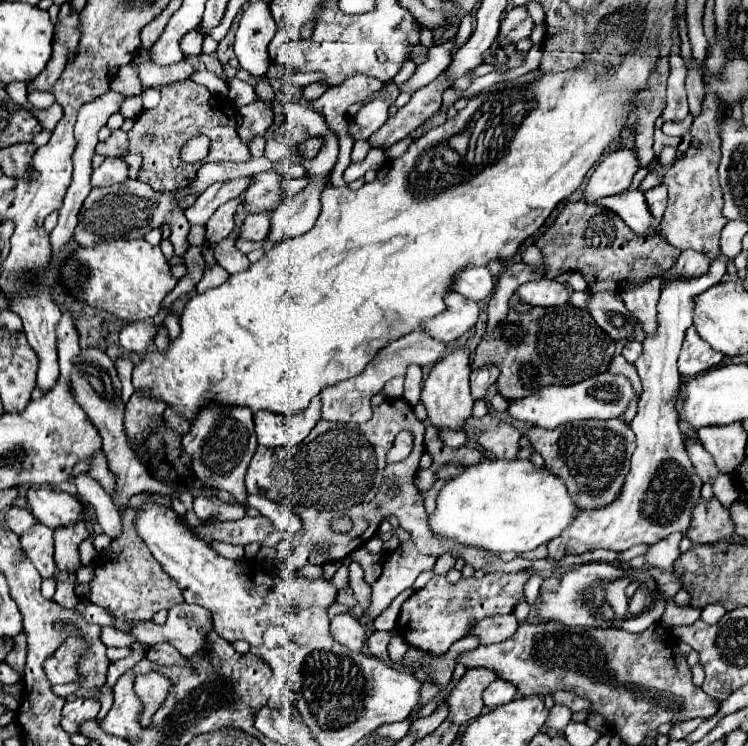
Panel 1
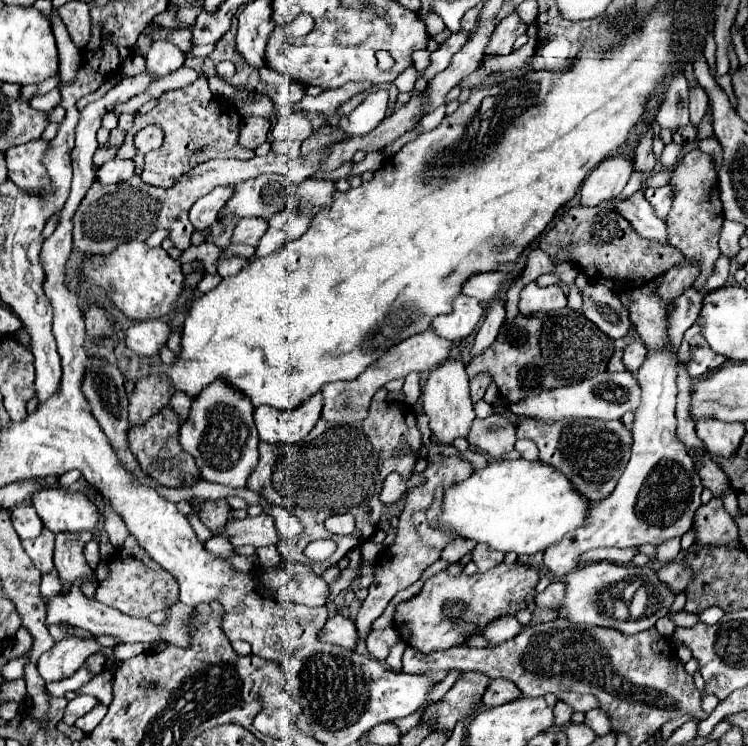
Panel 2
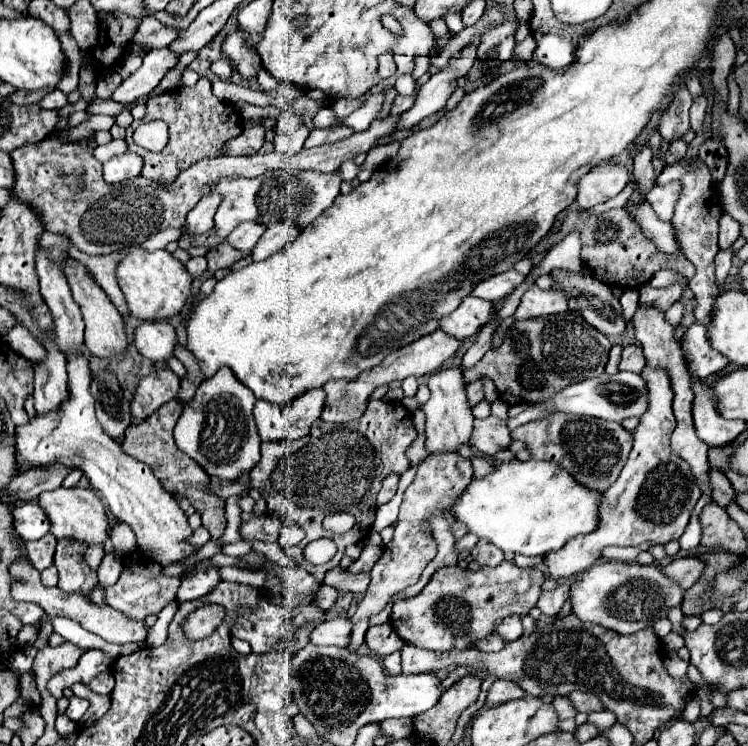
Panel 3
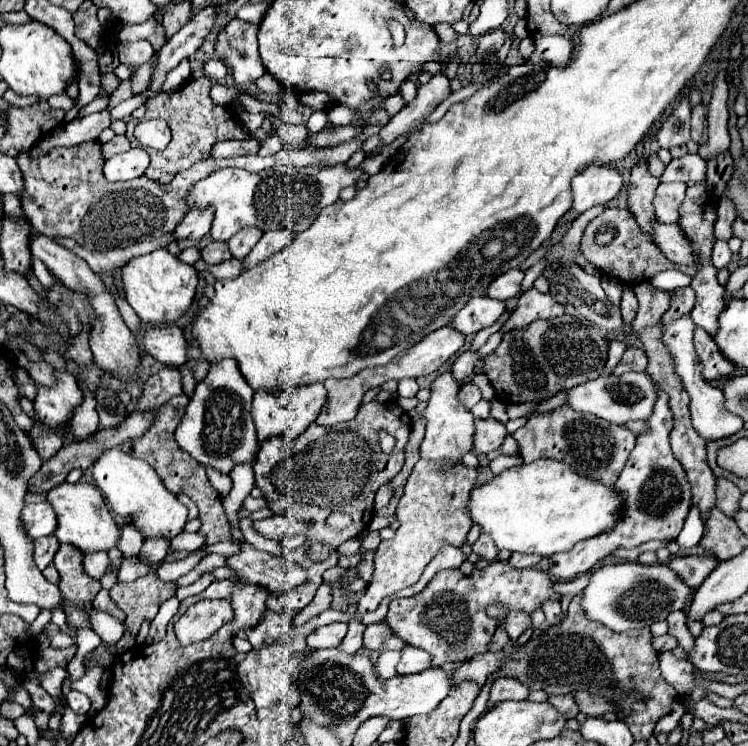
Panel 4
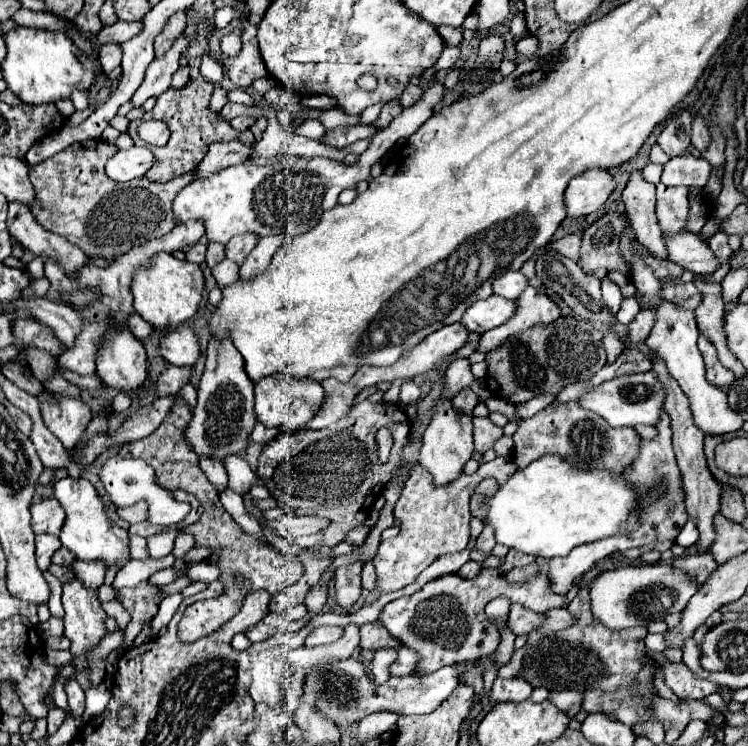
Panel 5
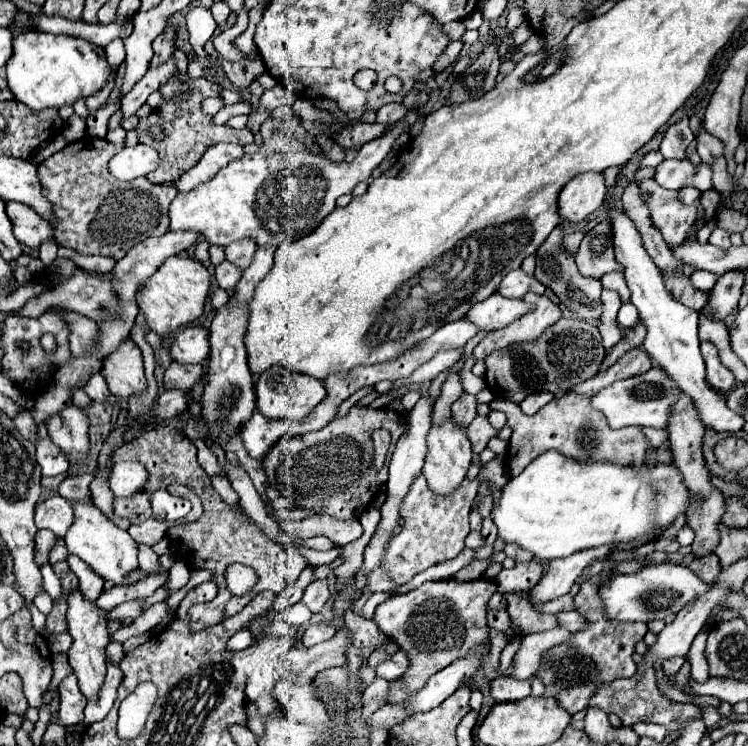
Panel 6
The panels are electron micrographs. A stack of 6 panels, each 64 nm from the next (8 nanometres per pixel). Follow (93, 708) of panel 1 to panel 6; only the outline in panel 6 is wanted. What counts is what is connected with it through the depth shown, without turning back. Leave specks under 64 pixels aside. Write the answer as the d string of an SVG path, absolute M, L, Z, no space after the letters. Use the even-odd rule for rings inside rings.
M70 674L68 678L64 678L58 686L60 692L60 708L56 714L52 714L52 724L60 724L60 726L70 726L70 724L80 724L84 720L84 706L86 706L86 698L82 696L80 688L78 688L78 680L74 678L74 674Z

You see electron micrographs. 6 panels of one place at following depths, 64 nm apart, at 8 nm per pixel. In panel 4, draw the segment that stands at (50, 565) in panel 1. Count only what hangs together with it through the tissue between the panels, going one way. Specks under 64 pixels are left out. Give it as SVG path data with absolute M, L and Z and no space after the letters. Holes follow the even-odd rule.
M44 536L44 538L34 540L34 562L40 570L44 570L52 562L58 546L60 542L54 536Z

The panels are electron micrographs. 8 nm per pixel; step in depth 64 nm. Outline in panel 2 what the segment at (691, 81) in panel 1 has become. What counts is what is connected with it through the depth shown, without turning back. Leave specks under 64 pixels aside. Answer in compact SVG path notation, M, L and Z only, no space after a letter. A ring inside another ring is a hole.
M700 84L690 86L690 122L692 126L698 126L702 122L704 114L708 110L708 96Z

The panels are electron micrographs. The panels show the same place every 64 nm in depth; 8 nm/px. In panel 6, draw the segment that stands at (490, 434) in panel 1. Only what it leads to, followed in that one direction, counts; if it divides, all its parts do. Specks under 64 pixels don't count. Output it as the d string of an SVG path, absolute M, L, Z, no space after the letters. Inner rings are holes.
M476 416L476 418L472 420L472 424L468 426L466 434L470 436L472 450L478 454L478 452L482 452L482 450L486 448L486 442L488 442L492 436L496 436L498 432L490 426L490 422L488 422L486 416Z

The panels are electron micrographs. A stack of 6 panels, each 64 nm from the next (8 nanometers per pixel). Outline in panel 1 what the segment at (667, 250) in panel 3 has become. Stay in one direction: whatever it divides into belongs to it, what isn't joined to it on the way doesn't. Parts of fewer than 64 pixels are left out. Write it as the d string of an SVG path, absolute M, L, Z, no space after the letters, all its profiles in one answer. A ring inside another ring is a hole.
M626 190L622 194L616 194L616 196L608 196L608 198L602 198L598 200L596 204L600 206L606 206L608 210L616 212L636 234L640 236L646 236L650 232L660 232L658 230L658 222L656 218L650 214L650 208L646 206L646 200L644 200L644 194L640 190Z

